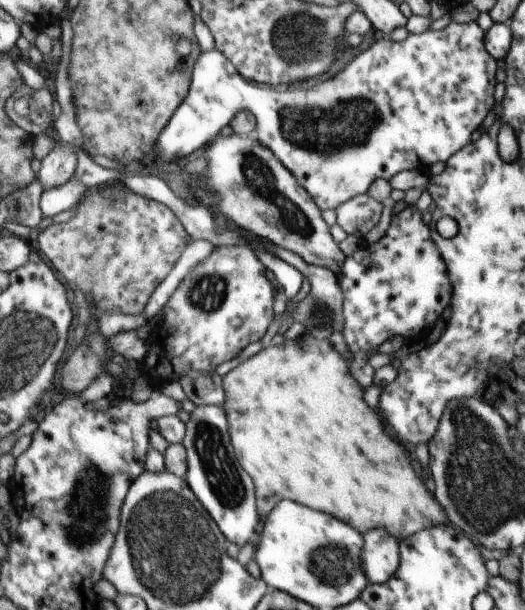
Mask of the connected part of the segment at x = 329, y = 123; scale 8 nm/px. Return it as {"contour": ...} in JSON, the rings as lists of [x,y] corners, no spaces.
{"contour":[[[450,22],[446,27],[438,31],[429,31],[428,29],[420,34],[410,34],[405,40],[395,42],[388,37],[375,41],[367,49],[360,51],[355,58],[337,75],[313,85],[311,89],[287,89],[279,91],[267,85],[260,85],[246,80],[239,75],[237,68],[220,52],[217,48],[201,52],[194,61],[194,69],[191,73],[190,89],[185,98],[182,99],[181,105],[174,111],[173,117],[166,123],[165,129],[158,135],[158,141],[154,143],[154,167],[172,169],[175,164],[183,162],[200,153],[203,147],[206,147],[217,133],[231,121],[231,118],[239,110],[249,110],[254,115],[255,125],[253,131],[254,140],[263,147],[269,148],[281,163],[294,175],[299,185],[311,196],[311,199],[318,204],[322,210],[335,210],[339,204],[354,198],[356,195],[363,195],[373,185],[376,179],[392,181],[396,173],[403,170],[418,170],[417,165],[431,165],[435,162],[446,163],[451,157],[463,146],[469,143],[471,133],[479,127],[483,117],[489,113],[493,107],[493,85],[495,85],[495,61],[490,52],[483,49],[483,31],[477,27],[476,22],[466,24],[456,24]]]}

